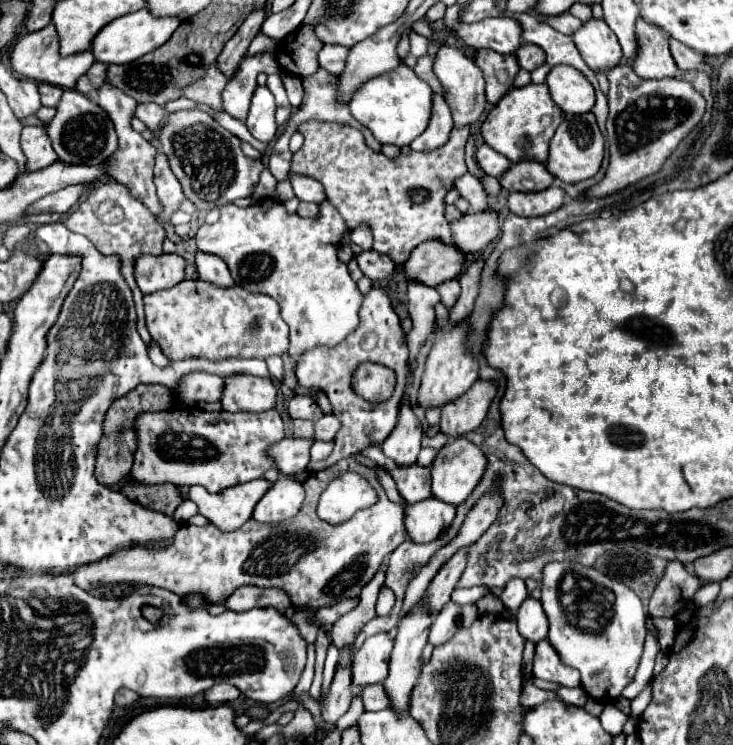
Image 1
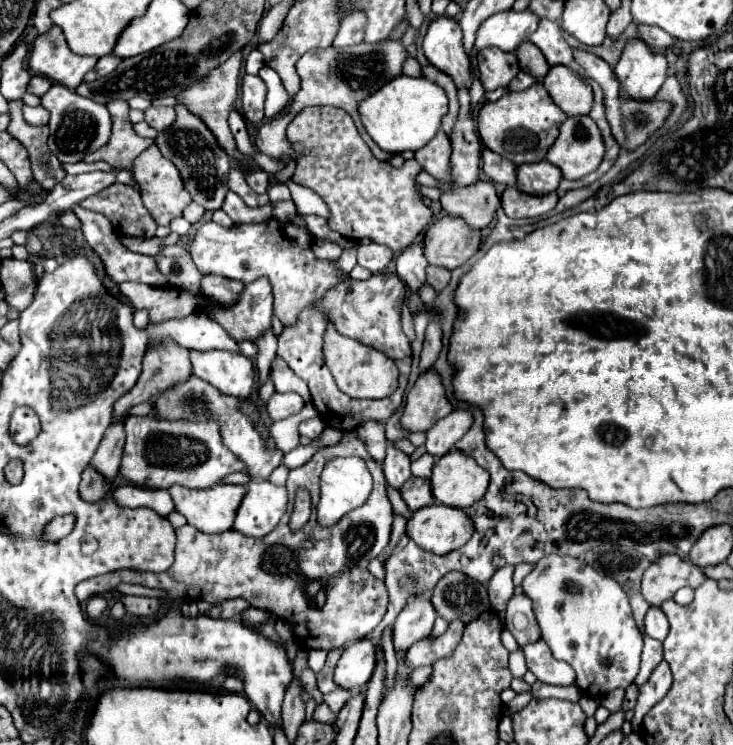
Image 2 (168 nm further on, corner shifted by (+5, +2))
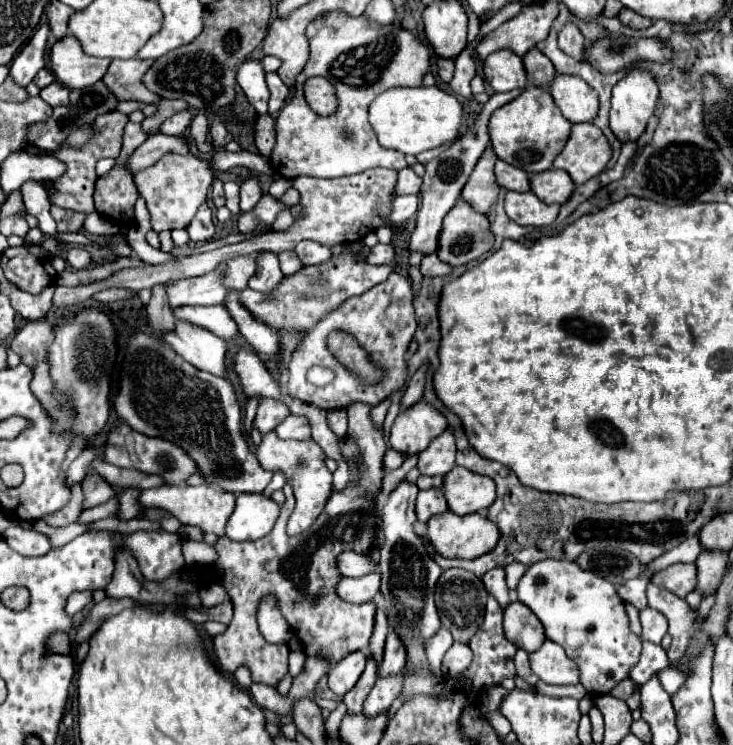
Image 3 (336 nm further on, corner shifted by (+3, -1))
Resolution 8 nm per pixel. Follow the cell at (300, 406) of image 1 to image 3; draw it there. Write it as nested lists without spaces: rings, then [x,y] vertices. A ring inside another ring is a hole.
[[[264,397],[264,399],[260,399],[260,407],[258,407],[254,423],[260,429],[260,433],[268,433],[278,423],[282,423],[288,415],[292,415],[292,411],[290,411],[290,407],[286,403],[278,401],[278,399]]]

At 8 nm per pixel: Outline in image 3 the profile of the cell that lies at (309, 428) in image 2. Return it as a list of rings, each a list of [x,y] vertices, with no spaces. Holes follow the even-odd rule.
[[[290,415],[286,421],[282,421],[276,427],[278,437],[282,439],[296,439],[296,441],[308,441],[310,439],[310,423],[304,415]]]

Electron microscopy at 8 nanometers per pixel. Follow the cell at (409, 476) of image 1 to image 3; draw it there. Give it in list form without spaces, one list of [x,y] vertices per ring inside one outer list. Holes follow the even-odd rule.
[[[432,487],[432,489],[424,489],[418,491],[418,499],[416,499],[416,517],[420,523],[426,523],[432,515],[444,513],[448,509],[446,499],[442,489]]]

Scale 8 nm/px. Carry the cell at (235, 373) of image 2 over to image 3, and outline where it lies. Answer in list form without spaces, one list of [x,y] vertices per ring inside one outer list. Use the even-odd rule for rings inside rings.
[[[176,321],[176,329],[164,335],[164,341],[170,343],[170,347],[196,369],[228,379],[228,365],[226,365],[228,347],[208,329],[190,325],[186,321]]]

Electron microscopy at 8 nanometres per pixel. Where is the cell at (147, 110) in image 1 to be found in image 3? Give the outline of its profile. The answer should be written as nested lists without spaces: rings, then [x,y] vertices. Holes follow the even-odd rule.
[[[178,111],[162,123],[160,133],[164,133],[164,135],[182,135],[190,127],[190,121],[192,121],[190,111]]]

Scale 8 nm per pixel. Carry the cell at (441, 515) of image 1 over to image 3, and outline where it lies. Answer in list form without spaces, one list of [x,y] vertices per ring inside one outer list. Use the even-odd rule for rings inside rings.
[[[446,511],[442,515],[434,515],[428,521],[428,529],[424,533],[424,539],[430,541],[430,545],[442,555],[442,557],[456,557],[456,559],[476,559],[496,547],[500,533],[492,521],[488,521],[480,513],[470,515],[454,515],[452,511]]]

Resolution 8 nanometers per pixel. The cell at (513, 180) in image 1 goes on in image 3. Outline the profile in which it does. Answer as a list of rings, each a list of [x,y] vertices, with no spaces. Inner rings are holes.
[[[558,169],[534,173],[530,177],[530,187],[532,187],[532,193],[548,205],[566,203],[568,197],[572,195],[572,191],[576,189],[570,175],[566,171],[558,171]]]

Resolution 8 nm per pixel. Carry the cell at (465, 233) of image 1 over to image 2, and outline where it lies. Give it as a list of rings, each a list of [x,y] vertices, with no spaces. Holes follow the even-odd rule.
[[[478,180],[470,186],[456,186],[440,196],[442,208],[452,216],[462,216],[472,228],[482,230],[492,222],[494,212],[500,206],[500,198],[492,182]]]

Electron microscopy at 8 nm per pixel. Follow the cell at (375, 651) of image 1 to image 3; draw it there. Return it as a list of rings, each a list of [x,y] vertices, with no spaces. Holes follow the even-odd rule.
[[[362,651],[348,653],[340,663],[332,667],[332,671],[328,673],[328,685],[336,695],[348,693],[358,683],[358,677],[364,673],[366,667],[366,657],[368,655]]]

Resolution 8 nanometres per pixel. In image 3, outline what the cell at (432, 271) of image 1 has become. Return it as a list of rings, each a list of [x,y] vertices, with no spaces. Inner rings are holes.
[[[466,201],[458,203],[444,217],[444,227],[438,239],[438,259],[458,267],[466,265],[492,249],[494,235],[482,213],[476,213]]]

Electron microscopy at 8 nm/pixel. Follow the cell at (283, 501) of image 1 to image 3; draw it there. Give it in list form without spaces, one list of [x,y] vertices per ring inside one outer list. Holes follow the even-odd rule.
[[[238,493],[236,509],[234,509],[234,513],[232,513],[232,517],[230,517],[228,525],[226,525],[226,535],[230,539],[234,539],[234,541],[262,539],[272,531],[278,515],[280,515],[280,505],[274,499],[266,497],[264,493]]]

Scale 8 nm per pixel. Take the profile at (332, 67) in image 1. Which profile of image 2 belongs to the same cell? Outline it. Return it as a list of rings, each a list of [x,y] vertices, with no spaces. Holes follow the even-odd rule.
[[[358,10],[352,12],[344,18],[342,26],[340,26],[340,34],[336,36],[334,44],[336,48],[344,48],[344,46],[356,46],[364,40],[364,26],[366,26],[366,16]]]

